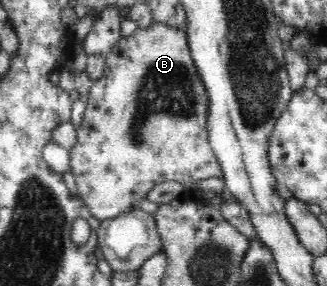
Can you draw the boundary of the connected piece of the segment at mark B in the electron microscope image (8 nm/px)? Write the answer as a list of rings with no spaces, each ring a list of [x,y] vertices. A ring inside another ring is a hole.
[[[152,23],[149,27],[139,28],[129,37],[122,37],[113,47],[111,53],[105,56],[105,69],[103,75],[93,82],[88,93],[88,102],[86,102],[86,111],[82,124],[76,127],[78,140],[69,150],[70,154],[70,173],[74,176],[78,195],[86,203],[88,210],[94,217],[104,222],[110,218],[116,218],[120,213],[133,210],[138,207],[141,200],[146,199],[150,190],[166,180],[175,180],[176,182],[186,183],[195,180],[202,180],[212,176],[222,177],[222,168],[218,164],[218,159],[212,151],[208,142],[208,134],[205,132],[206,122],[208,122],[208,113],[210,112],[210,98],[206,93],[206,87],[200,78],[197,66],[191,57],[187,36],[184,30],[168,26],[162,23]]]

